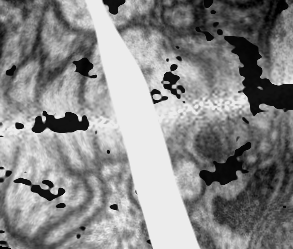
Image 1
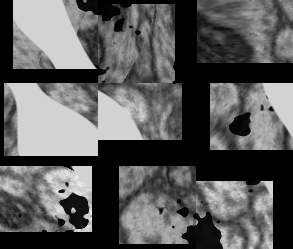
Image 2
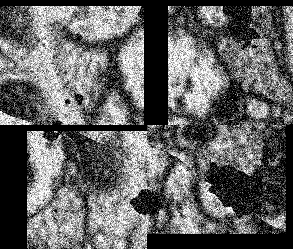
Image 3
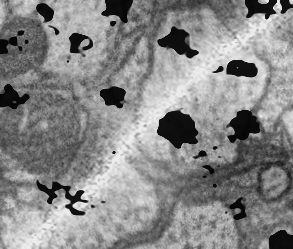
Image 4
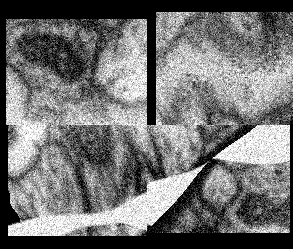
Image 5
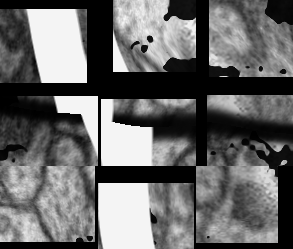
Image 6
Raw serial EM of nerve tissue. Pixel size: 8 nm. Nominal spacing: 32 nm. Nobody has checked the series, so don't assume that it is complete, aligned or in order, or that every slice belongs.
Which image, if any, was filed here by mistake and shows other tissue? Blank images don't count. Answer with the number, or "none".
4

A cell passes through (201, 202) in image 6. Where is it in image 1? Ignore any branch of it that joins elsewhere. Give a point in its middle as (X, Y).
(187, 179)

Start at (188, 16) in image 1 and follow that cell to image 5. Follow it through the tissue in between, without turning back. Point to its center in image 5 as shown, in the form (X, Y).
(245, 19)

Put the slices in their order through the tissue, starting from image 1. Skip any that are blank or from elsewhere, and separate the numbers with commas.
1, 2, 3, 5, 6

